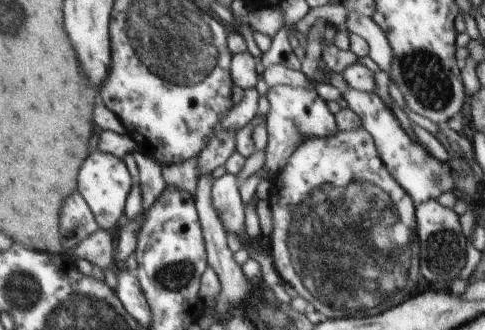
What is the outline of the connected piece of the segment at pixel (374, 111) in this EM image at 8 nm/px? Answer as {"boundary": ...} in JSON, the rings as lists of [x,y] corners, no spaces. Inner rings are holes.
{"boundary":[[[351,88],[342,94],[342,97],[349,104],[349,108],[361,118],[362,125],[373,137],[379,157],[383,160],[388,172],[411,196],[415,206],[429,200],[436,200],[441,193],[451,193],[456,189],[455,180],[451,175],[453,170],[449,168],[447,162],[433,158],[423,144],[409,138],[383,96]],[[435,177],[439,177],[439,181],[435,181]]]}

